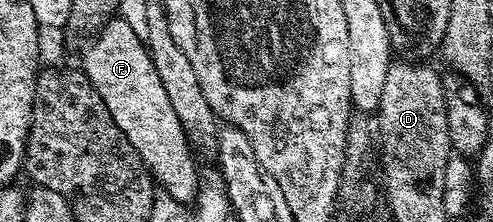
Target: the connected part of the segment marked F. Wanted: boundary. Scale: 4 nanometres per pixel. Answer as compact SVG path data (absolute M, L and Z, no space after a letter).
M112 18L85 48L86 57L80 63L81 71L90 79L96 94L104 98L104 106L108 106L108 114L112 114L112 122L124 130L124 138L132 142L136 154L140 154L157 187L176 202L189 205L200 191L200 172L198 176L198 168L194 165L195 153L190 141L186 139L184 126L180 126L180 118L176 118L176 110L172 110L172 102L168 102L168 94L160 82L160 74L156 74L156 66L152 66L150 52L146 49L139 29L128 26L128 22L121 18Z

